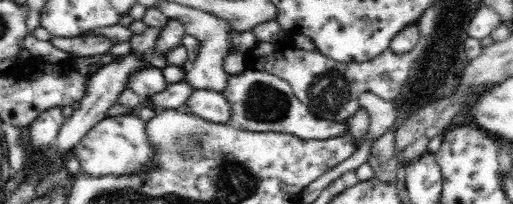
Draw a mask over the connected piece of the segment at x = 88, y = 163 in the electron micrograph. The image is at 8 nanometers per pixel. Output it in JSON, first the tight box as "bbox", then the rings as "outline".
{"bbox":[72,114,155,177],"outline":[[[130,114],[104,117],[84,135],[72,151],[80,160],[80,174],[90,177],[140,175],[155,156],[154,147],[146,135],[146,121]]]}

